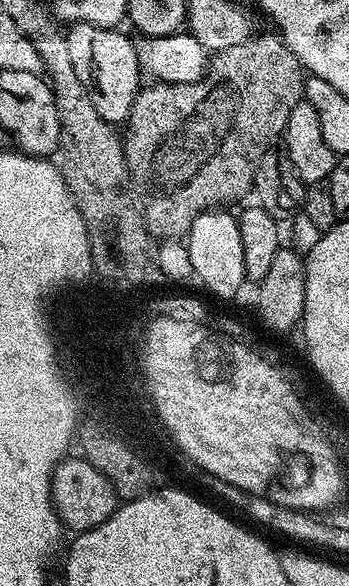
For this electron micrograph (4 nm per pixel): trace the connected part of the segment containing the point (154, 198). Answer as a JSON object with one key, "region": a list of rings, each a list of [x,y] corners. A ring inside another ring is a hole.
{"region":[[[252,37],[246,39],[241,45],[233,45],[229,49],[218,52],[210,60],[207,73],[196,83],[161,83],[152,82],[152,87],[144,86],[140,90],[139,95],[133,101],[133,109],[131,115],[127,118],[125,124],[125,134],[122,136],[123,152],[125,153],[125,161],[127,168],[131,174],[131,182],[134,190],[137,192],[138,202],[141,204],[143,219],[147,222],[148,236],[155,235],[159,241],[179,241],[190,231],[193,221],[203,211],[222,208],[224,205],[231,205],[234,199],[239,199],[243,194],[250,192],[255,185],[255,174],[257,173],[257,165],[261,161],[261,157],[265,157],[265,153],[272,150],[271,143],[282,136],[285,125],[289,121],[289,112],[297,106],[302,99],[303,84],[305,82],[305,72],[303,66],[297,61],[295,54],[284,45],[282,38],[275,39],[259,39]]]}

